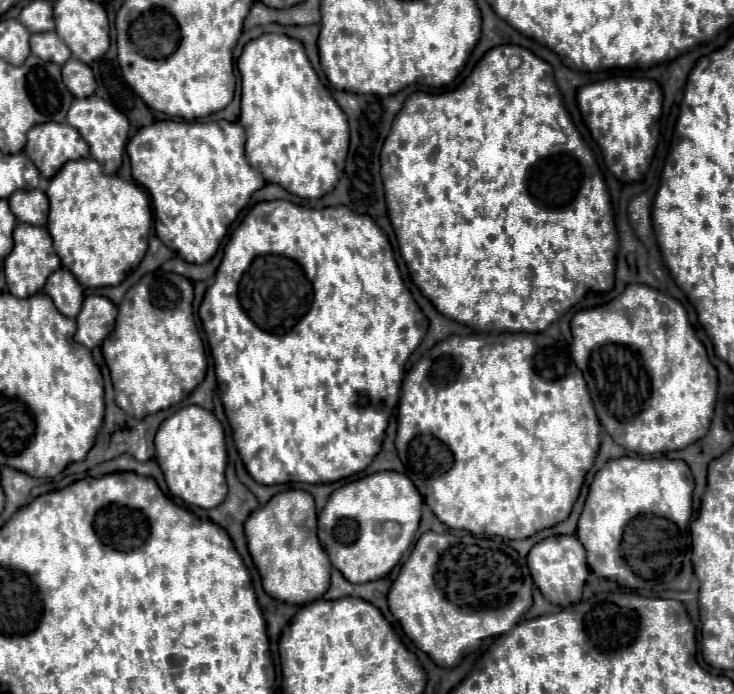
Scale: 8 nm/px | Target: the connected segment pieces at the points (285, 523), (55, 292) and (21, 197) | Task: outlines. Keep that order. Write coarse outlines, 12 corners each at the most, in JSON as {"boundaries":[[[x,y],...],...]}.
{"boundaries":[[[306,491],[274,495],[244,523],[264,591],[324,597],[330,561]],[[68,269],[54,271],[44,287],[56,309],[76,319],[82,285]],[[40,187],[16,191],[8,203],[20,223],[46,225],[48,197]]]}

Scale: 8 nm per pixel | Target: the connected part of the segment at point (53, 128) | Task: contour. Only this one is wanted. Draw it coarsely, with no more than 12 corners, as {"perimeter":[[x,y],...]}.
{"perimeter":[[66,123],[28,131],[24,155],[44,179],[64,161],[88,155]]}

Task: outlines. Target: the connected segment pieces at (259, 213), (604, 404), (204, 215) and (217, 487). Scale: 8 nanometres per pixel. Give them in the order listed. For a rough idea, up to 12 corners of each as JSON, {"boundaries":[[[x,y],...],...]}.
{"boundaries":[[[256,203],[200,319],[254,481],[382,449],[428,319],[348,207]],[[648,285],[578,311],[572,359],[638,455],[708,433],[718,373]],[[170,119],[128,143],[156,235],[208,263],[266,185],[236,121]],[[188,405],[156,433],[172,495],[218,507],[226,493],[222,423]]]}

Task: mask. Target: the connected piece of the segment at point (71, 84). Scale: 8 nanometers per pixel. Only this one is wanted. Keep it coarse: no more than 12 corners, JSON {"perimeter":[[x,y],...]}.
{"perimeter":[[74,57],[62,65],[62,77],[74,97],[96,89],[92,69]]}

